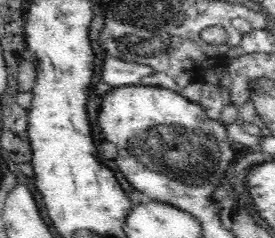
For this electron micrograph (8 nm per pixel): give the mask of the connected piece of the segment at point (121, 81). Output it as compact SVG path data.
M106 55L102 64L100 81L112 86L112 88L140 85L142 77L153 72L154 69L149 65L138 65Z

